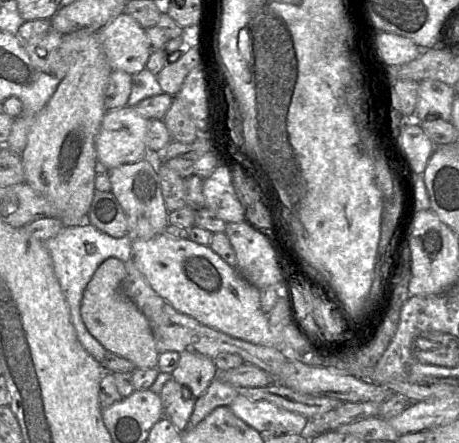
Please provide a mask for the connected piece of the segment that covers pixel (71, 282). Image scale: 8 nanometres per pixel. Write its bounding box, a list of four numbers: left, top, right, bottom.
[44,222,133,364]

